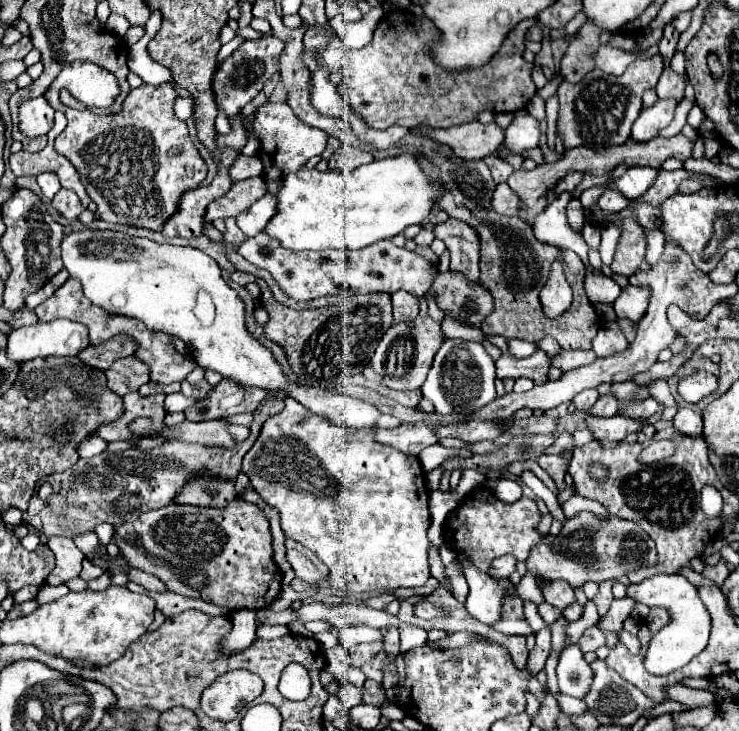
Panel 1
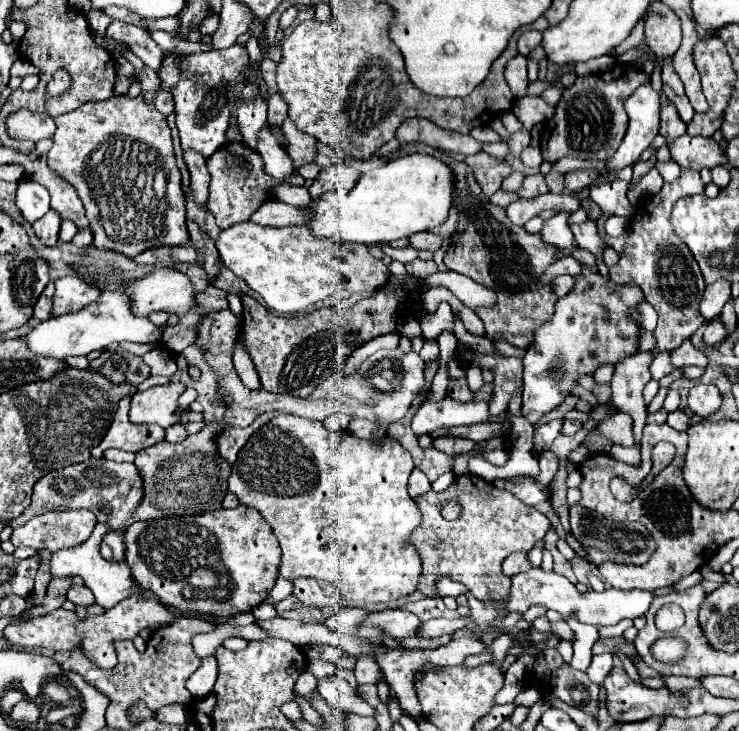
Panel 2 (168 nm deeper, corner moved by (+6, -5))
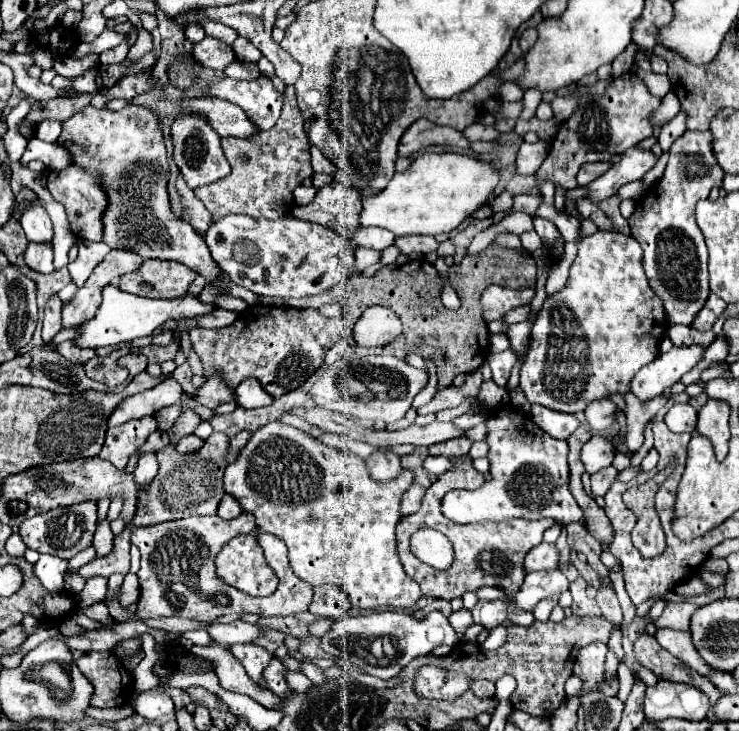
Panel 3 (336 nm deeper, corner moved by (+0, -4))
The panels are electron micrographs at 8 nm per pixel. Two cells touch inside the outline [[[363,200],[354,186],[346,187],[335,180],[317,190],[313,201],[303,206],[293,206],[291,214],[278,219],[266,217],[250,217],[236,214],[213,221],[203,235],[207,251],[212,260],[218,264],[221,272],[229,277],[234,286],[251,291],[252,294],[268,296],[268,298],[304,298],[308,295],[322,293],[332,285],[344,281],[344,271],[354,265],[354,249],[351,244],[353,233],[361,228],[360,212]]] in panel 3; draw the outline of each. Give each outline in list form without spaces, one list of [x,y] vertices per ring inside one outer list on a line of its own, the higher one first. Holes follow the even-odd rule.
[[[334,180],[318,189],[312,202],[303,206],[294,205],[290,215],[326,227],[351,242],[353,233],[361,228],[362,208],[361,194],[354,186],[346,187]]]
[[[236,214],[213,221],[203,235],[207,251],[212,260],[218,264],[221,272],[229,277],[234,286],[251,291],[252,294],[268,296],[268,298],[304,298],[308,295],[322,293],[332,285],[344,281],[344,271],[354,265],[355,246],[347,239],[335,234],[335,231],[316,223],[301,221],[291,215],[278,219],[266,217],[250,217],[250,215]]]

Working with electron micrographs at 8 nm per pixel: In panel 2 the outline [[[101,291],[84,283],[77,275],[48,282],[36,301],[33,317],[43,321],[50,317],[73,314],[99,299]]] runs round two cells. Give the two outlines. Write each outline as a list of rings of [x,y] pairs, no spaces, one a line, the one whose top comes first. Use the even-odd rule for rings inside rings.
[[[77,275],[57,278],[52,297],[51,317],[73,314],[99,299],[101,291],[84,283]]]
[[[54,281],[48,282],[42,294],[36,301],[35,308],[33,309],[33,317],[43,321],[50,319],[52,309],[52,297],[54,296],[55,285]]]

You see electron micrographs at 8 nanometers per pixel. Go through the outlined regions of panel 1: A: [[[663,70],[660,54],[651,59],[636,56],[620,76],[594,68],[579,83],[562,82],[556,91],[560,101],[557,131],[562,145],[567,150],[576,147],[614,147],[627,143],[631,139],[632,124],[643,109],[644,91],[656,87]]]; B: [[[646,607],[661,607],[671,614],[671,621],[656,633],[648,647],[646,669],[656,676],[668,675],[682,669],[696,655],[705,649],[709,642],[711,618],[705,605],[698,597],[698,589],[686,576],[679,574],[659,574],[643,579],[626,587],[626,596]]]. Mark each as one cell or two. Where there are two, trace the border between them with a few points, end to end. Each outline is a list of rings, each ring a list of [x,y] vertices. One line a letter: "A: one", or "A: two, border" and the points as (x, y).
A: one
B: one

